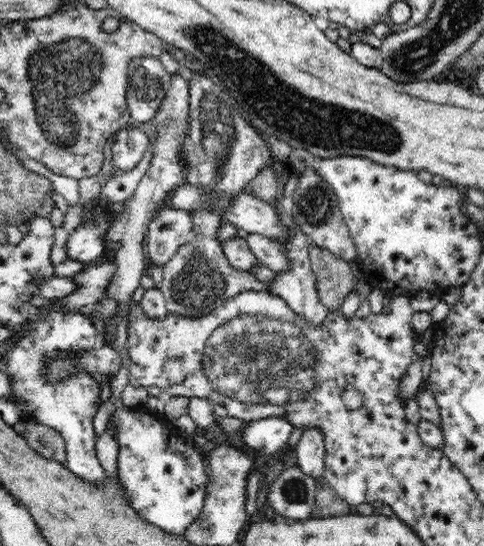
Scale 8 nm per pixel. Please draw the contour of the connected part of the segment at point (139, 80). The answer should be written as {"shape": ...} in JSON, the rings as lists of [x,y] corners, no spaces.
{"shape":[[[135,57],[128,66],[127,106],[134,123],[150,122],[168,91],[171,75],[156,57]]]}

